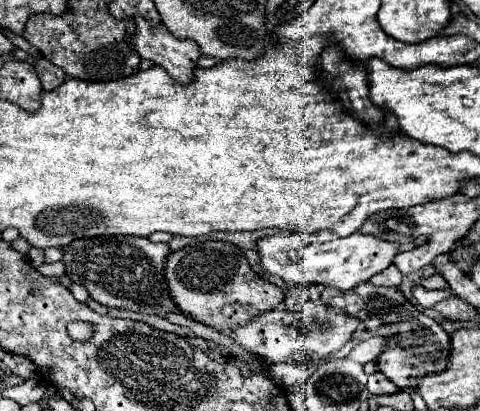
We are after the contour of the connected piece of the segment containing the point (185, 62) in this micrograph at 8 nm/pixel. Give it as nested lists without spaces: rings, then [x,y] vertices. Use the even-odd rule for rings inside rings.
[[[135,17],[135,23],[133,43],[141,59],[149,59],[163,67],[179,83],[191,83],[195,79],[197,59],[201,57],[199,45],[191,39],[173,37],[163,25],[161,29],[153,29],[143,17]]]

